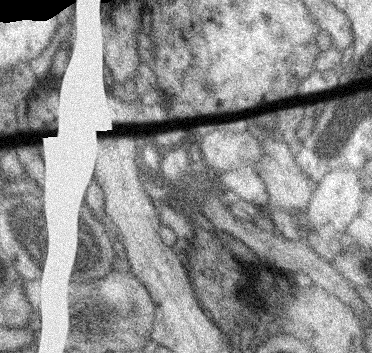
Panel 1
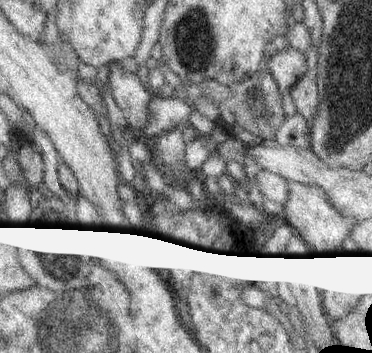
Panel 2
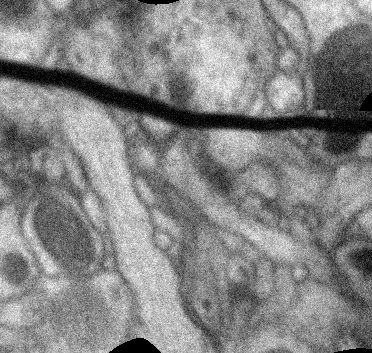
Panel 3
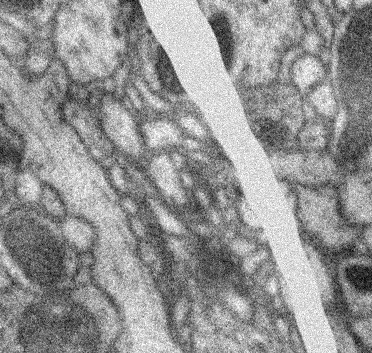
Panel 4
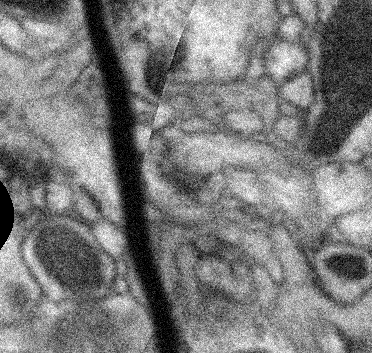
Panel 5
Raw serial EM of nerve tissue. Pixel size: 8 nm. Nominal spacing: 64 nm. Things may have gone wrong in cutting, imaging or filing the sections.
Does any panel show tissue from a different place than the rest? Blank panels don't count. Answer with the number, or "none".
none

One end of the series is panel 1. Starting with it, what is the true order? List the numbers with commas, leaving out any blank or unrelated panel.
1, 3, 5, 4, 2

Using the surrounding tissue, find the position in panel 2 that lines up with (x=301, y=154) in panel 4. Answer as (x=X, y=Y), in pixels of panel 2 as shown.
(x=283, y=150)

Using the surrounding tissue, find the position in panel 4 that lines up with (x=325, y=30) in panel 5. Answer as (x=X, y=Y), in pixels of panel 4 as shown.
(x=339, y=43)

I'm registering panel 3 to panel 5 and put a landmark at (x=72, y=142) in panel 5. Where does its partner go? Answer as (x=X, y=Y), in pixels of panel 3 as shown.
(x=63, y=103)

